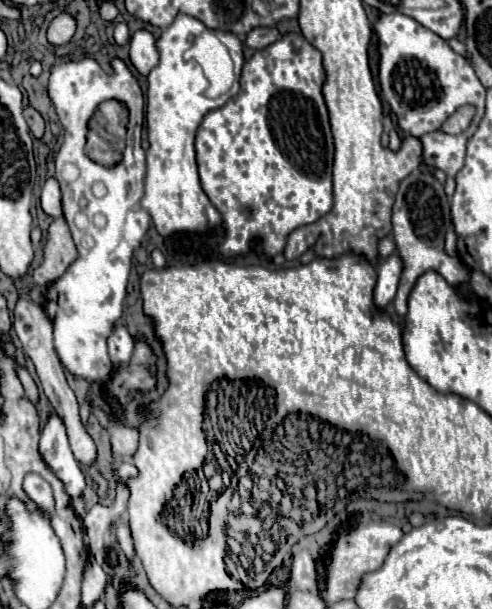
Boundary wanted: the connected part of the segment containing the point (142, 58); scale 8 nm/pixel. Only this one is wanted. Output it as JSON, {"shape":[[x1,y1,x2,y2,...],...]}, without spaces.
{"shape":[[138,30,130,40,130,60,140,74,148,74,158,64,156,38,148,30]]}

